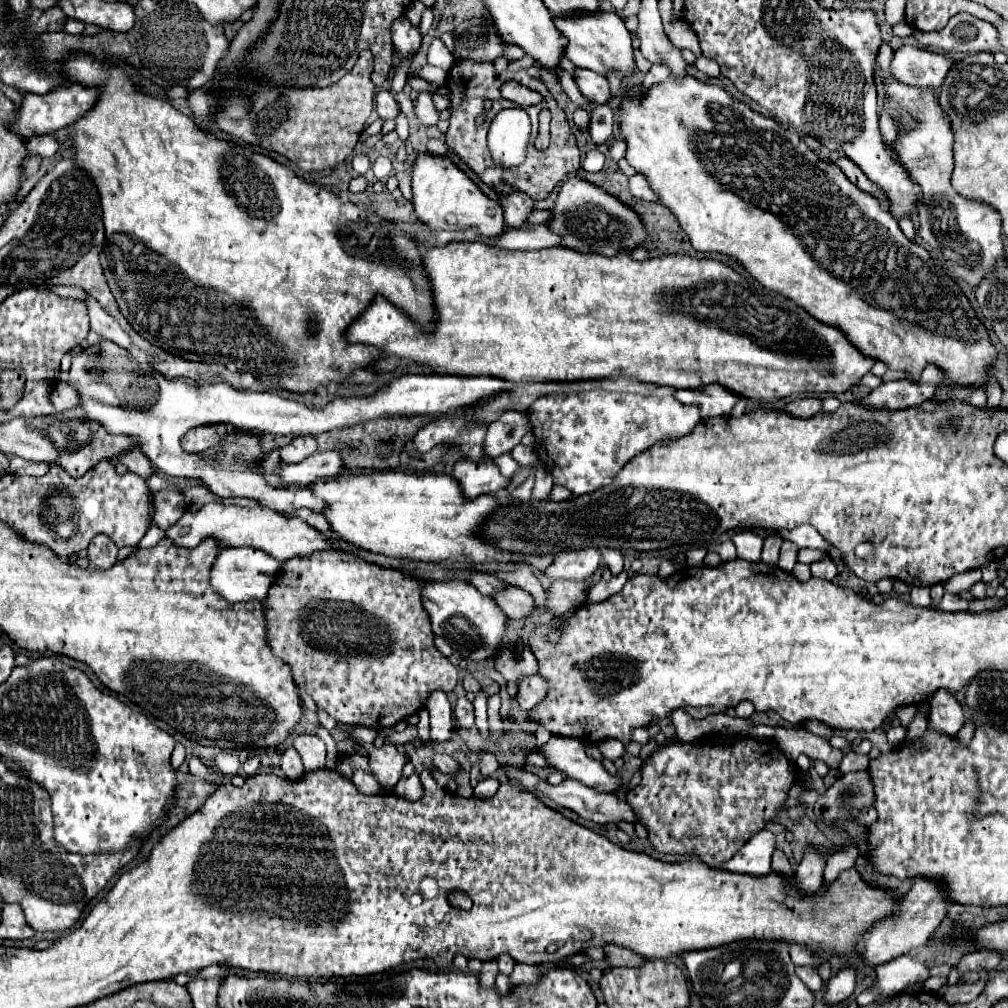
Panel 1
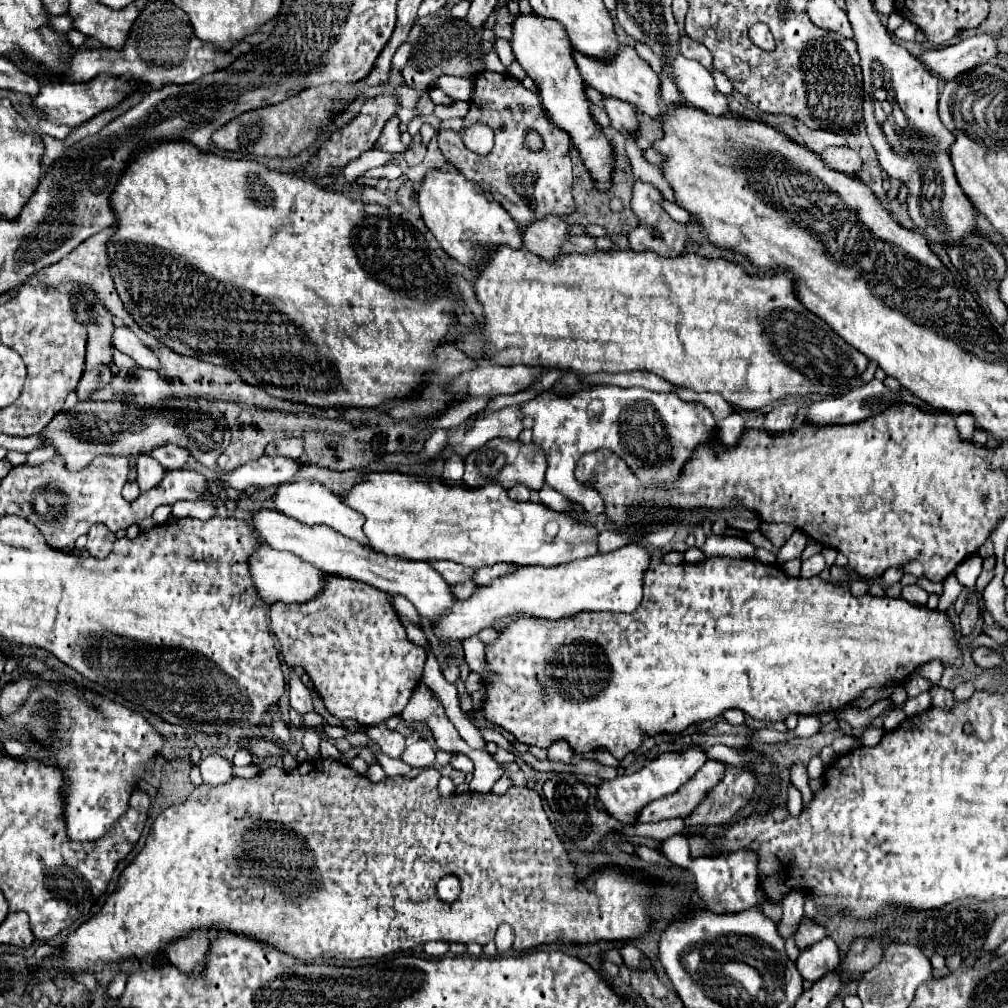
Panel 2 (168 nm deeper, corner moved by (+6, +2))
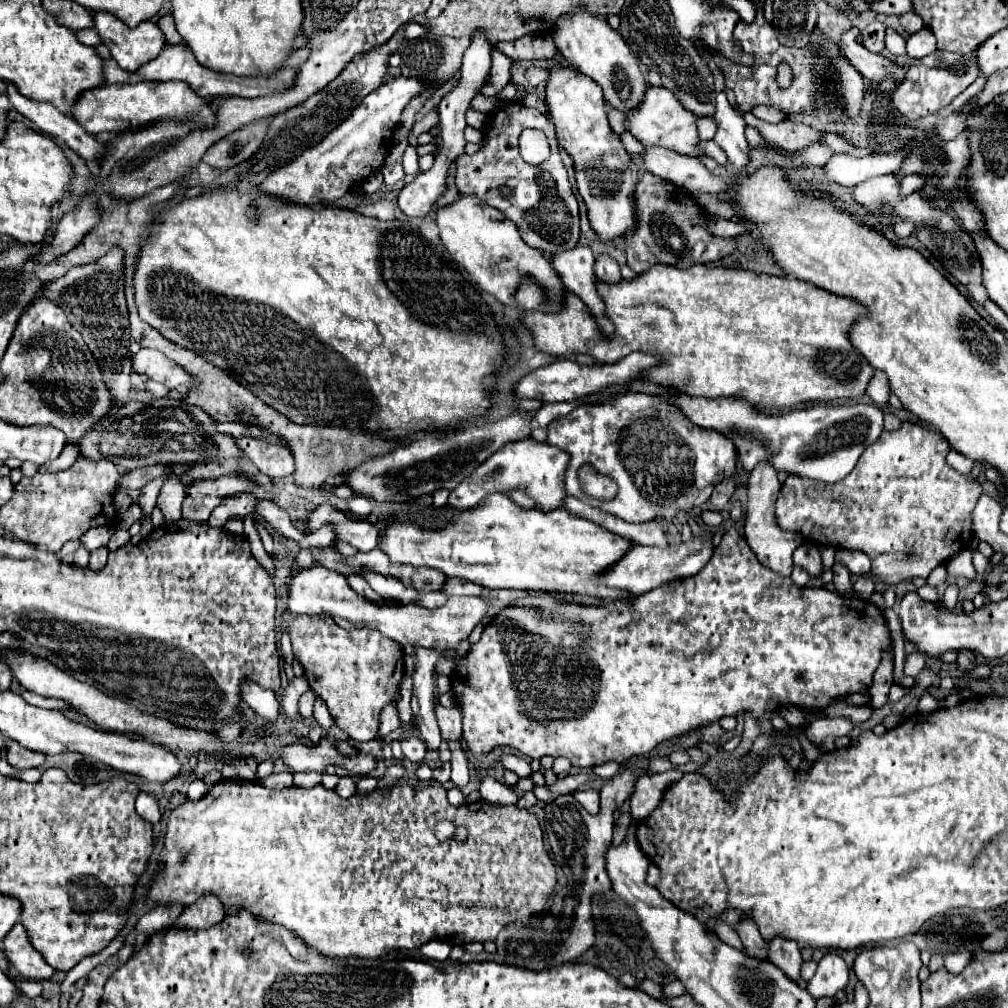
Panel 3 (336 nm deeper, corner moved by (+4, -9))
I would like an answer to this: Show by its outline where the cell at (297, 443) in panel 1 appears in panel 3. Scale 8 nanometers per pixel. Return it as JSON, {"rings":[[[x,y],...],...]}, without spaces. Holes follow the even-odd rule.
{"rings":[[[250,436],[238,438],[236,444],[258,466],[258,470],[270,478],[284,478],[294,472],[294,456],[284,446],[268,444],[266,440],[256,440]]]}

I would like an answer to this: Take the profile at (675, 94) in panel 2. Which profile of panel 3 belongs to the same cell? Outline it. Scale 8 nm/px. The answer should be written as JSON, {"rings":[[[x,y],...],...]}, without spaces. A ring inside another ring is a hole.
{"rings":[[[696,116],[696,126],[698,126],[698,136],[700,140],[712,140],[716,134],[714,122],[708,116]]]}

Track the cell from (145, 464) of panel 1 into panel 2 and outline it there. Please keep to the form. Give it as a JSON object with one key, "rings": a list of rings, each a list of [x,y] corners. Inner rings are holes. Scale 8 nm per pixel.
{"rings":[[[138,455],[136,465],[138,465],[140,491],[148,491],[156,487],[156,483],[160,483],[160,479],[164,479],[166,475],[166,469],[160,467],[160,463],[156,463],[156,459],[152,459],[150,455]]]}

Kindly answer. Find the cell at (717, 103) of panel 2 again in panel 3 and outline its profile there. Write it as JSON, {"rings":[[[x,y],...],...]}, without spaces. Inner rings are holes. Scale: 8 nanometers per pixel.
{"rings":[[[726,92],[716,94],[716,104],[714,104],[714,122],[716,122],[716,136],[714,142],[726,152],[728,160],[736,168],[744,168],[748,164],[748,140],[744,136],[746,124],[742,116],[730,106]]]}

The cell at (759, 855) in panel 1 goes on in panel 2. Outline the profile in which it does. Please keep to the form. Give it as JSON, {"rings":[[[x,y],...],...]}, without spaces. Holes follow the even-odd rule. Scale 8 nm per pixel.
{"rings":[[[682,834],[669,837],[661,843],[663,855],[678,866],[690,869],[696,879],[696,891],[704,903],[704,907],[712,913],[740,913],[752,907],[762,909],[762,901],[756,897],[758,889],[758,871],[756,871],[756,855],[752,851],[736,851],[732,855],[720,857],[698,857],[691,859],[688,840]]]}

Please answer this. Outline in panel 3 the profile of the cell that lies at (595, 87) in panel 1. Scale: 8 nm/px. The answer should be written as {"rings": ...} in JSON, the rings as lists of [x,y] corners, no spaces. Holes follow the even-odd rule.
{"rings":[[[644,146],[642,164],[646,172],[668,180],[688,192],[706,192],[716,196],[728,190],[728,182],[708,172],[706,166],[696,158],[682,156],[662,146]]]}

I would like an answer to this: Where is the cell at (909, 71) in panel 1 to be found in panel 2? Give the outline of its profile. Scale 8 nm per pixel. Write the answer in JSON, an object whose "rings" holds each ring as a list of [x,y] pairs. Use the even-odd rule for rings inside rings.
{"rings":[[[976,35],[950,47],[926,51],[920,61],[940,81],[950,81],[964,71],[976,69],[980,63],[992,61],[998,53],[998,43],[992,35]]]}

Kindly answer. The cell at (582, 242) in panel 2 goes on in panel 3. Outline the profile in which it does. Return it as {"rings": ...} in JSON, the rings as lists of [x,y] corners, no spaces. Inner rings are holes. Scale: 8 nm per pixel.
{"rings":[[[600,254],[596,258],[594,274],[596,274],[596,278],[606,280],[606,282],[620,282],[622,280],[620,270],[618,270],[618,262],[614,258],[610,258],[608,254]]]}

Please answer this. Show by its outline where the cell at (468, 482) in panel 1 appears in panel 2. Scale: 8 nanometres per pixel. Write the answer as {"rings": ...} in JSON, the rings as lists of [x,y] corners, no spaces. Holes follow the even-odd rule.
{"rings":[[[498,437],[498,439],[488,441],[482,449],[468,455],[466,471],[464,471],[464,485],[470,489],[476,489],[488,483],[500,483],[502,487],[510,489],[520,483],[520,485],[526,485],[528,489],[540,491],[544,485],[546,467],[548,467],[548,461],[546,461],[544,451],[540,451],[540,447],[536,447],[532,441],[520,443],[520,441]]]}

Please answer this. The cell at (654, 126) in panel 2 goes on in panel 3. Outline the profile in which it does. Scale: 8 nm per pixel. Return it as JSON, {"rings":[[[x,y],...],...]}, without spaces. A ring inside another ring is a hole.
{"rings":[[[710,140],[710,142],[700,142],[698,148],[702,150],[704,156],[710,156],[710,158],[714,158],[720,166],[726,166],[726,162],[728,162],[728,160],[726,160],[726,154],[724,154],[712,140]]]}

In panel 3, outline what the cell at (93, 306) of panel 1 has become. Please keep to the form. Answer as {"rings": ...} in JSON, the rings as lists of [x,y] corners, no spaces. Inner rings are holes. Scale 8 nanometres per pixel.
{"rings":[[[140,348],[138,354],[132,356],[132,368],[134,372],[142,374],[148,380],[164,384],[168,390],[174,390],[178,384],[192,384],[194,380],[178,366],[174,360],[166,358],[158,350],[148,350]]]}

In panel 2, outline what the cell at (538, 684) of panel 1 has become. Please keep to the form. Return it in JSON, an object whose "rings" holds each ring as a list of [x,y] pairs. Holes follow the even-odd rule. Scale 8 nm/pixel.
{"rings":[[[474,635],[462,641],[462,649],[464,649],[464,659],[470,665],[470,669],[478,673],[482,679],[486,679],[488,673],[486,673],[486,659],[484,659],[484,643]]]}

